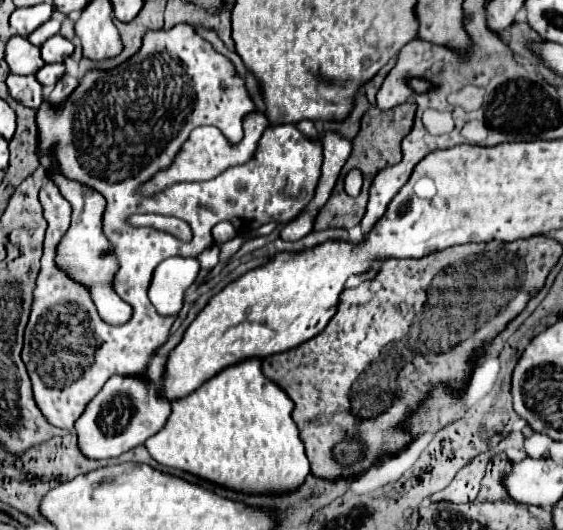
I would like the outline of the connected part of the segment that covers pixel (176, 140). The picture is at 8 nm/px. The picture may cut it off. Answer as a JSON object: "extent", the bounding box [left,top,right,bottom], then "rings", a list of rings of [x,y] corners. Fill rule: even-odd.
{"extent":[21,24,323,430],"rings":[[[177,24],[171,30],[155,30],[143,36],[143,46],[123,64],[111,70],[89,70],[79,86],[71,92],[71,96],[61,104],[53,106],[45,94],[43,104],[37,110],[37,130],[39,130],[39,154],[45,157],[43,166],[51,172],[49,153],[54,153],[59,164],[59,172],[69,180],[81,182],[83,186],[99,192],[105,198],[107,206],[102,220],[102,230],[106,238],[117,248],[117,260],[121,260],[121,272],[117,272],[117,280],[113,280],[113,288],[127,304],[133,308],[133,316],[129,322],[121,326],[111,326],[97,316],[97,308],[93,308],[93,300],[89,300],[89,292],[81,288],[81,284],[73,284],[73,280],[65,280],[57,266],[53,264],[53,252],[61,236],[69,230],[71,224],[71,206],[65,202],[61,192],[55,184],[47,184],[49,188],[41,188],[39,200],[47,220],[47,234],[41,257],[41,272],[37,276],[37,286],[33,290],[33,304],[29,322],[25,328],[25,346],[21,358],[27,366],[31,384],[33,384],[33,398],[41,414],[47,418],[49,424],[65,430],[73,430],[75,420],[85,412],[87,404],[95,398],[95,394],[103,388],[103,384],[119,374],[119,376],[135,376],[145,370],[145,364],[151,360],[151,352],[165,344],[169,336],[169,328],[175,318],[159,316],[153,304],[147,298],[147,288],[151,282],[151,274],[159,262],[171,256],[199,256],[205,248],[213,244],[211,228],[227,220],[239,232],[251,232],[267,222],[287,224],[291,222],[315,196],[315,188],[321,176],[323,164],[323,132],[319,132],[319,140],[311,140],[301,134],[295,126],[269,126],[261,138],[261,144],[249,160],[249,164],[231,166],[221,172],[217,178],[209,182],[191,182],[191,184],[175,184],[157,192],[155,196],[143,196],[139,188],[149,182],[157,172],[169,168],[181,150],[183,142],[189,138],[191,130],[203,124],[219,126],[223,136],[237,144],[243,138],[243,118],[255,112],[255,102],[249,96],[245,82],[239,78],[233,62],[219,54],[207,40],[203,40],[193,26]],[[79,158],[87,158],[91,162],[91,170],[85,169]],[[131,214],[163,214],[175,216],[185,220],[191,226],[193,240],[181,242],[167,232],[153,230],[153,228],[135,228],[127,222]]]}

